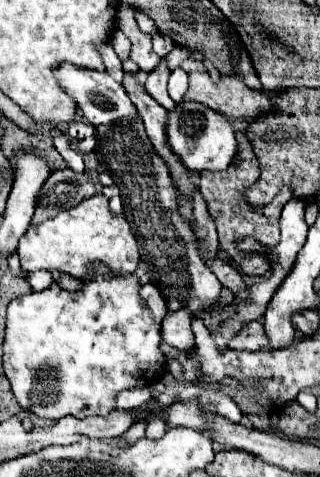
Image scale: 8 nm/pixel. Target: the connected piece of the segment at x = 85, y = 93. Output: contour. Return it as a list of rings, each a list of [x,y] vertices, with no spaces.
[[[64,62],[58,66],[56,76],[60,78],[60,86],[64,86],[64,90],[68,90],[68,94],[72,94],[78,108],[82,110],[82,114],[88,118],[88,122],[92,126],[102,126],[102,124],[110,124],[116,120],[130,120],[130,122],[138,120],[136,106],[128,98],[124,86],[118,84],[110,74],[84,70],[84,68],[78,68],[78,66]]]

